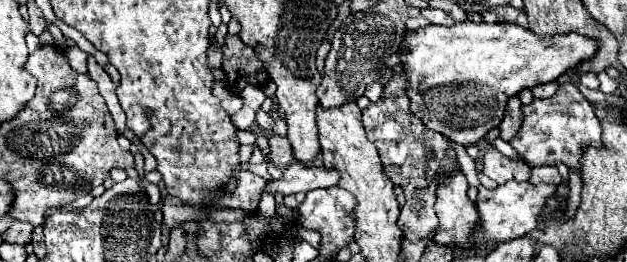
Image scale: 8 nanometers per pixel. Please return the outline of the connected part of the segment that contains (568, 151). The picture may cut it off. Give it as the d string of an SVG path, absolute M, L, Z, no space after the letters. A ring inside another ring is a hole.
M563 84L551 98L535 98L531 104L525 104L523 108L523 126L515 134L515 138L509 140L517 156L531 168L543 165L555 166L562 162L573 172L581 176L579 160L583 158L583 150L589 146L603 146L601 144L601 122L595 116L595 108L589 104L589 100L577 90L573 84Z

